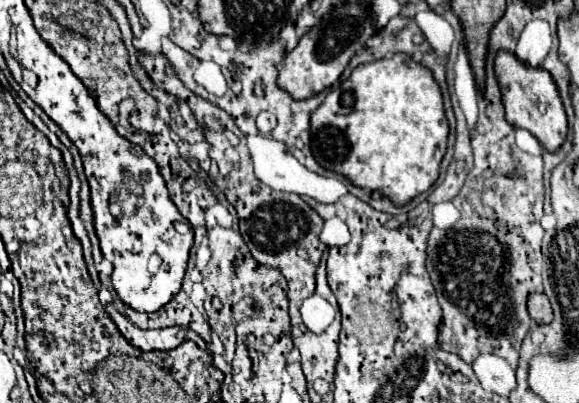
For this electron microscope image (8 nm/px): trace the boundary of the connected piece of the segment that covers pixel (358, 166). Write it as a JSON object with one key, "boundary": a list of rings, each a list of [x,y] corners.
{"boundary":[[[396,53],[388,59],[380,59],[380,61],[374,61],[374,63],[366,63],[366,65],[358,65],[352,75],[342,81],[338,87],[334,87],[324,103],[312,113],[312,153],[316,157],[316,161],[320,165],[324,165],[328,171],[338,171],[342,173],[346,179],[350,179],[354,185],[358,187],[368,187],[372,191],[382,191],[386,197],[392,199],[394,205],[404,205],[408,203],[410,199],[414,199],[416,195],[424,193],[428,187],[434,185],[434,181],[438,179],[438,171],[440,171],[440,163],[442,163],[442,157],[446,153],[446,143],[448,143],[448,119],[444,115],[444,103],[442,103],[442,93],[440,93],[440,87],[432,75],[430,69],[426,69],[424,65],[416,63],[410,55],[406,53]]]}

